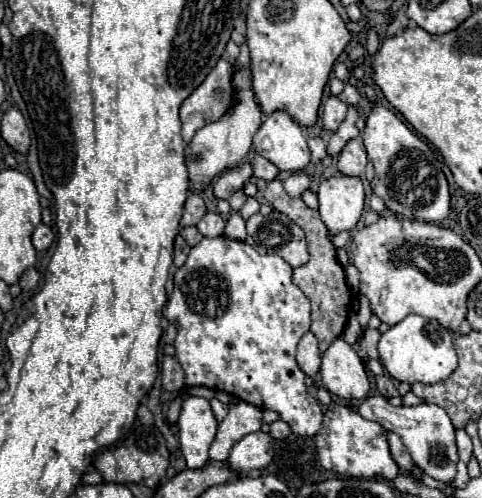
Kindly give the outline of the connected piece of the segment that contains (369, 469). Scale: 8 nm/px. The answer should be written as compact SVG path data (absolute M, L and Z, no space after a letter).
M334 405L324 413L324 425L318 431L316 449L320 465L328 471L346 475L346 477L358 477L358 479L386 479L392 481L400 473L398 465L394 463L388 447L388 433L380 423L364 419L358 411Z

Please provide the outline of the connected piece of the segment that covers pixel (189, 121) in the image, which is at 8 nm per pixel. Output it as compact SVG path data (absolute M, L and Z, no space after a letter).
M220 59L216 67L208 73L204 83L182 103L180 121L182 137L186 143L192 141L194 133L228 113L236 103L236 91L232 87L234 65L226 59Z

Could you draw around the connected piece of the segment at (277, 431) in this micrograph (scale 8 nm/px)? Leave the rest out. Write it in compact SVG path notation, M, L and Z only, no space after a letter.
M274 421L272 425L270 425L270 435L274 437L274 439L286 439L288 435L290 435L290 427L284 423L284 421Z

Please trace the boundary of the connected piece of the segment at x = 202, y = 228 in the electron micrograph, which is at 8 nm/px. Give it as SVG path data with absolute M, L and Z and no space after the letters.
M208 211L208 213L200 219L200 223L198 223L196 227L198 227L198 231L200 231L204 237L218 237L218 235L224 233L226 221L222 219L222 215Z

